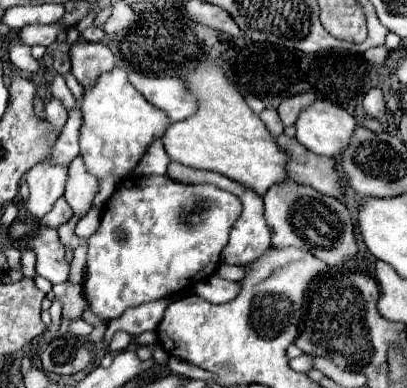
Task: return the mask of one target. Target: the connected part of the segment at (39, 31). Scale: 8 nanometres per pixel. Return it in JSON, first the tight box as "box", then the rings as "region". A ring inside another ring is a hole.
{"box":[19,23,67,47],"region":[[[53,23],[53,25],[29,25],[29,27],[23,27],[19,31],[19,35],[21,35],[23,43],[27,43],[27,45],[45,45],[47,47],[47,45],[55,43],[57,35],[63,33],[63,31],[67,31],[67,27],[61,25],[61,23]]]}

